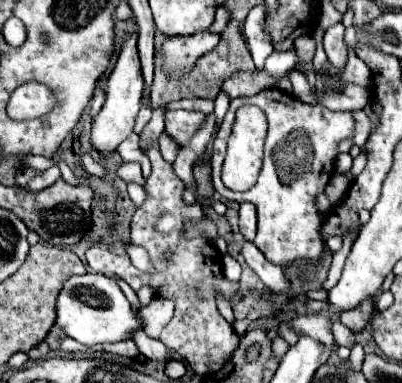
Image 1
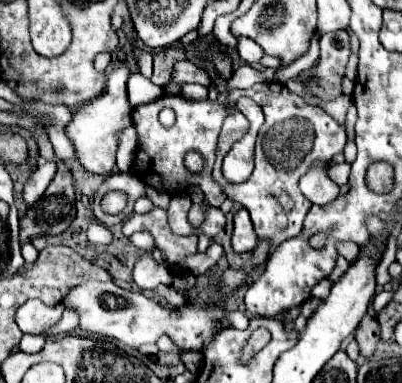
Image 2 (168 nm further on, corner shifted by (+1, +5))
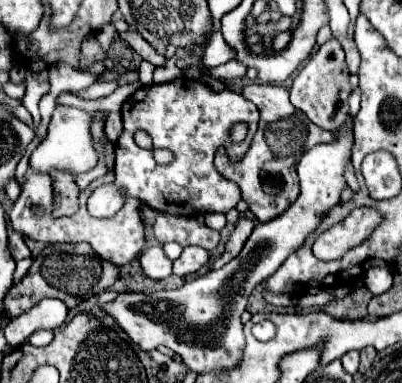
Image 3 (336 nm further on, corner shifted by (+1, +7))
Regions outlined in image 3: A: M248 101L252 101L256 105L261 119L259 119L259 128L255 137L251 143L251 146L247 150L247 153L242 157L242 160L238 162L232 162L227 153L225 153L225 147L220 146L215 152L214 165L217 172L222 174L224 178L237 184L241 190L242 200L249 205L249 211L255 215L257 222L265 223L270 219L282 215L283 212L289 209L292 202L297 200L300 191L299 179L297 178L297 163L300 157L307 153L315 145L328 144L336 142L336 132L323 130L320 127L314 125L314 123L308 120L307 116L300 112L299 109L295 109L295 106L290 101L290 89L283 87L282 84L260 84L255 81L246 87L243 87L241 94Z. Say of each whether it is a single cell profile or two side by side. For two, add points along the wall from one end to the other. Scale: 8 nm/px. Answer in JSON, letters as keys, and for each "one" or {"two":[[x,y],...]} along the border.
{"A":"one"}

